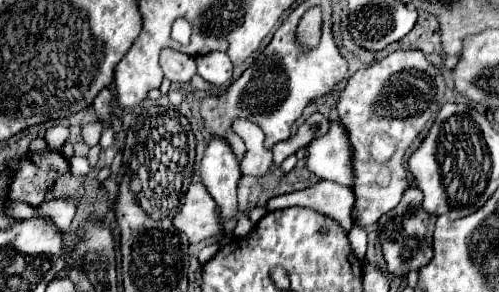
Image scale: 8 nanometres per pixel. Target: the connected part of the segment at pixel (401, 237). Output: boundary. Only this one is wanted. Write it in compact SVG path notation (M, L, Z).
M411 186L405 190L397 208L393 208L389 214L383 214L379 220L379 240L383 246L383 256L389 272L395 276L405 276L409 270L419 270L433 256L431 244L433 244L433 228L437 216L425 212L421 202L423 202L421 190Z

